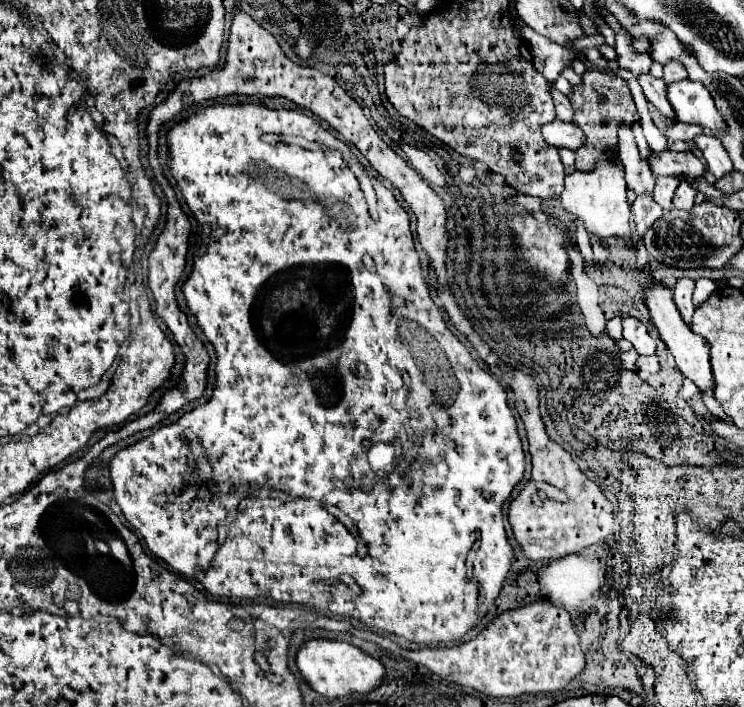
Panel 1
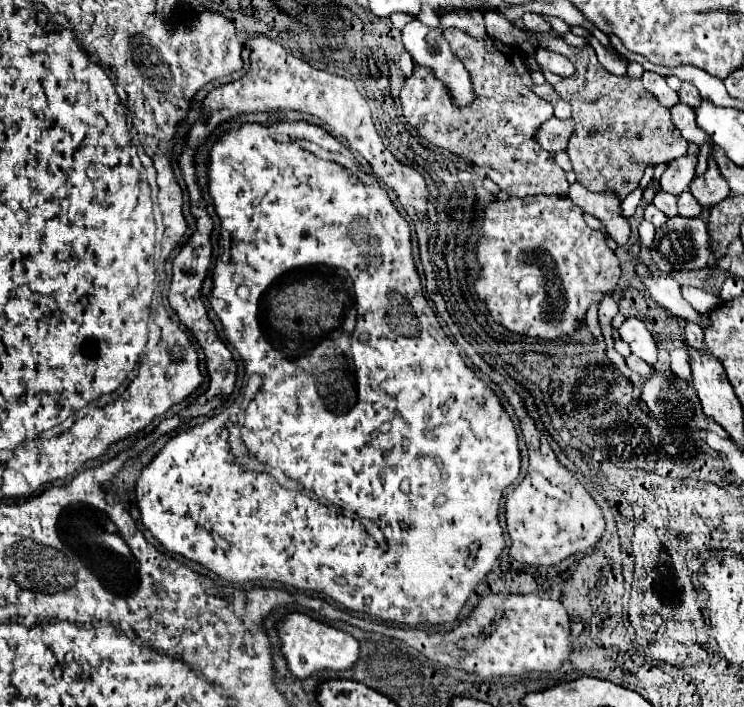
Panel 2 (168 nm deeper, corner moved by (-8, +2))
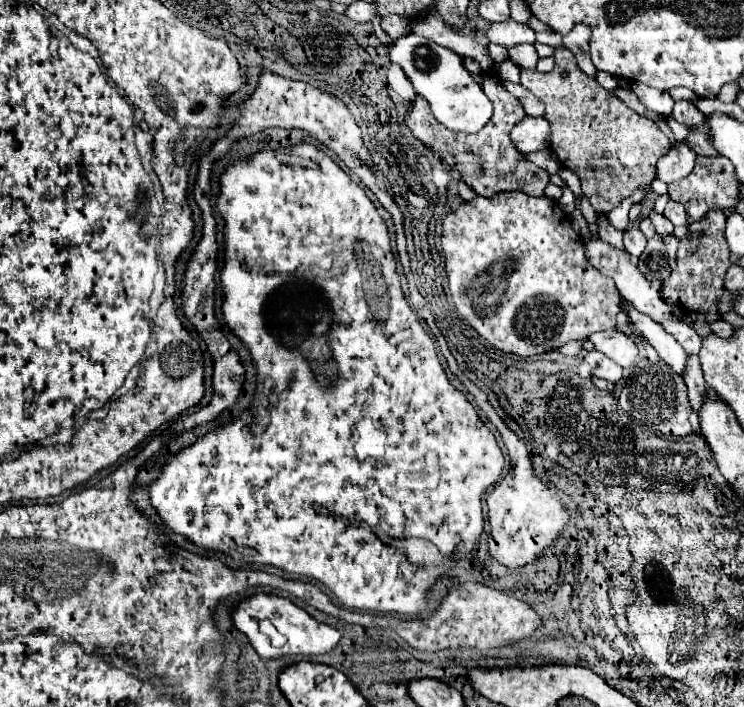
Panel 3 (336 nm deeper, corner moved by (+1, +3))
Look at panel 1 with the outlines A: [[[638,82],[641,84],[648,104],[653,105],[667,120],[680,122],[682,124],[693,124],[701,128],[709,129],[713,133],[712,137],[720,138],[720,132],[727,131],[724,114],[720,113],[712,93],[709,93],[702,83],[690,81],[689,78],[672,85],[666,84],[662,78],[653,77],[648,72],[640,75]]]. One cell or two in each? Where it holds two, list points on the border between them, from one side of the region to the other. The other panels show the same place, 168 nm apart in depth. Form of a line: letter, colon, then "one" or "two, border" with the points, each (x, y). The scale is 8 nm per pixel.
A: two, border (666, 84), (667, 98), (677, 121)

